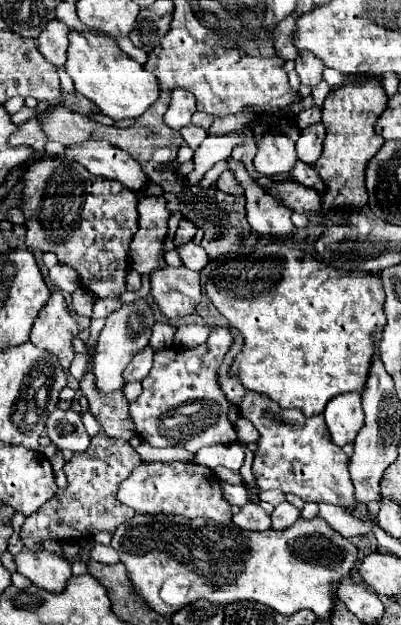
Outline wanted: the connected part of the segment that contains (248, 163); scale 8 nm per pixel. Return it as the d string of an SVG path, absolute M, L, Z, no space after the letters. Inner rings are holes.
M246 141L246 143L238 145L238 147L232 151L232 159L242 161L244 167L246 167L246 171L248 171L248 175L254 177L254 179L258 179L258 177L256 177L256 169L254 169L254 165L252 165L254 155L256 155L256 143L254 143L254 141Z

